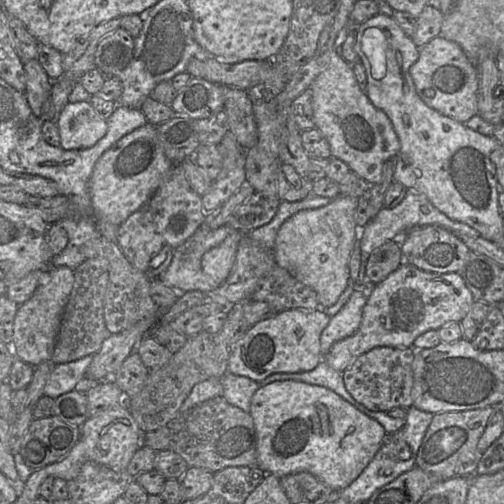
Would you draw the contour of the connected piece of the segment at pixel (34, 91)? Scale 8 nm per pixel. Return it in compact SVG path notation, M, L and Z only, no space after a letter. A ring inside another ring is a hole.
M38 58L28 61L24 65L26 75L25 96L36 117L42 115L42 106L50 95L52 80L40 64Z

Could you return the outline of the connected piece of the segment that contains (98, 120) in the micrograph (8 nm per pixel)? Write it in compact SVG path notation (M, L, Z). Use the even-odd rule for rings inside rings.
M89 101L69 102L61 111L57 125L60 134L60 146L65 150L91 148L107 133L107 120L104 120L94 110Z

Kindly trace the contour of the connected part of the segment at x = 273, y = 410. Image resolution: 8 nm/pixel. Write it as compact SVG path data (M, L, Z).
M279 380L260 386L252 396L249 413L253 418L256 431L257 465L260 469L262 469L265 473L274 474L278 478L284 475L306 471L316 476L333 490L341 490L349 486L373 459L387 437L384 427L378 421L359 411L334 391L326 387L312 385L296 380Z

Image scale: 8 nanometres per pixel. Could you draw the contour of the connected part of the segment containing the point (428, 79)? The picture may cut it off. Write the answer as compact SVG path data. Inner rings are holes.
M441 35L434 37L420 47L419 57L411 65L409 73L417 94L429 107L461 123L478 115L477 68L457 43Z

